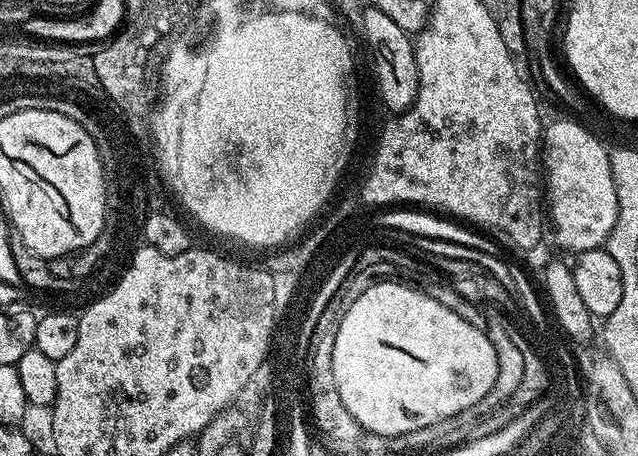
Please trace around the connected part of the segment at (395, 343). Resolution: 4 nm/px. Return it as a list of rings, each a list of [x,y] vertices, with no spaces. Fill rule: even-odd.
[[[396,278],[377,280],[364,294],[359,295],[358,300],[346,310],[334,341],[334,382],[338,386],[342,406],[346,406],[357,422],[366,431],[372,431],[374,435],[400,435],[403,432],[422,430],[422,426],[430,426],[434,422],[442,422],[442,418],[450,418],[474,406],[474,402],[482,402],[482,398],[490,394],[490,386],[494,386],[494,378],[498,378],[496,351],[483,330],[466,322],[466,318],[454,314],[454,310],[442,306],[442,302],[427,296],[419,287],[411,288],[408,284],[399,284],[397,280]]]

